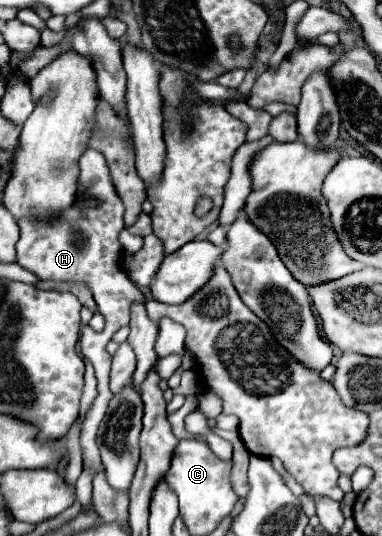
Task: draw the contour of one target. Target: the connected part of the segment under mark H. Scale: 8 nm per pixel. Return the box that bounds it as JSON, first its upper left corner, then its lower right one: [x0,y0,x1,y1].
[17,150,145,506]

